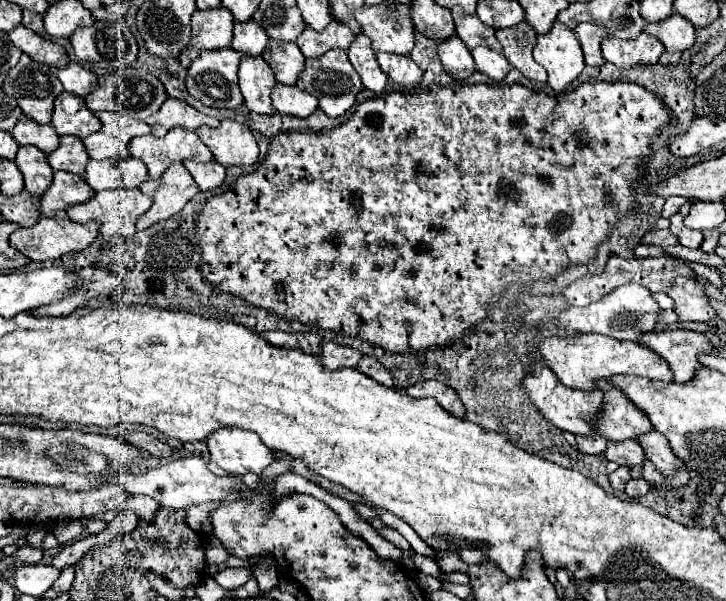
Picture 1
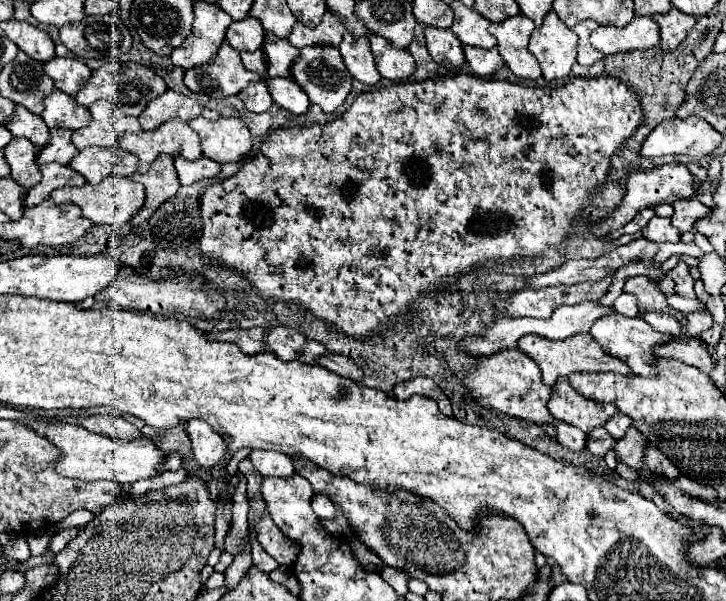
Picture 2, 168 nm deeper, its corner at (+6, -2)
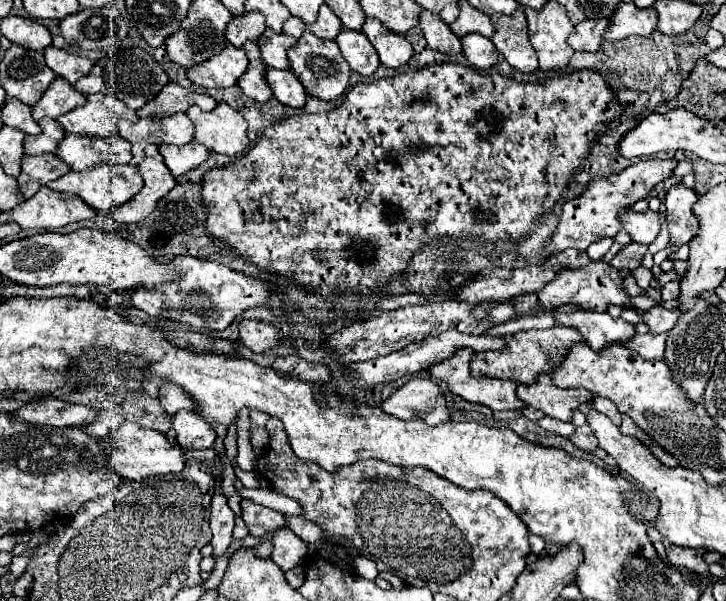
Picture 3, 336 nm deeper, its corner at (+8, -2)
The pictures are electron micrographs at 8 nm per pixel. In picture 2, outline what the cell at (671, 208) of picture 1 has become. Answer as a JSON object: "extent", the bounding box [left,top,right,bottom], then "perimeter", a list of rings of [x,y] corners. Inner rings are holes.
{"extent":[607,208,655,240],"perimeter":[[[643,208],[641,212],[637,212],[637,216],[629,222],[629,224],[625,224],[623,228],[619,228],[619,230],[613,230],[613,232],[609,232],[607,234],[607,238],[611,238],[611,240],[617,240],[619,236],[623,236],[623,234],[631,234],[631,232],[639,232],[645,224],[647,224],[647,220],[651,218],[651,216],[655,216],[655,212],[653,212],[653,208]]]}

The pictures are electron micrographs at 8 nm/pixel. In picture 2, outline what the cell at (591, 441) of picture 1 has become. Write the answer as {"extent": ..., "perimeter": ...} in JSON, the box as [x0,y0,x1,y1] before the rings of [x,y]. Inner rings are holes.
{"extent":[555,422,587,451],"perimeter":[[[555,422],[555,438],[559,436],[559,443],[572,451],[586,449],[587,435],[579,428],[571,426],[565,422]]]}

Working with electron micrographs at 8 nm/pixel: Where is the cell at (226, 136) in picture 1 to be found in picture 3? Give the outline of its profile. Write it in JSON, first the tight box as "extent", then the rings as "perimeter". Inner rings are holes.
{"extent":[187,102,249,156],"perimeter":[[[225,102],[217,104],[217,108],[211,112],[191,106],[187,116],[195,124],[195,140],[211,152],[235,156],[241,154],[249,144],[245,118]]]}

